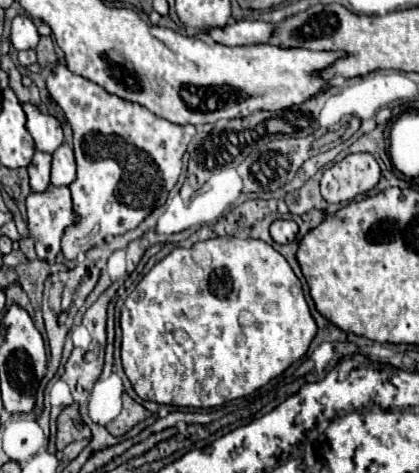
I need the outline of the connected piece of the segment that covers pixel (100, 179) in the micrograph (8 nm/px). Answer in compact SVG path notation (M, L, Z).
M59 63L59 65L53 67L51 75L47 77L47 89L49 89L51 99L63 109L63 113L65 113L65 117L67 117L71 129L73 129L73 151L75 151L75 159L77 159L77 179L69 185L69 189L71 189L71 195L73 195L73 209L75 209L75 213L77 213L77 217L79 217L79 223L65 229L65 235L63 235L63 241L61 241L61 249L63 249L63 255L65 255L67 259L75 259L79 251L89 251L91 247L103 243L105 237L109 237L109 235L121 235L121 233L127 233L127 231L135 229L151 211L155 211L157 207L165 205L165 199L167 199L169 191L173 189L173 185L177 183L177 179L179 179L179 175L181 175L181 159L183 159L183 153L187 151L187 145L189 145L191 139L195 137L195 131L197 131L197 129L195 129L193 125L173 125L173 123L165 121L163 117L153 115L149 109L145 109L145 107L141 107L141 105L137 105L137 103L129 103L129 101L125 101L125 99L121 99L121 97L117 97L117 95L105 93L105 89L101 89L99 85L93 85L89 79L71 73L63 63Z

